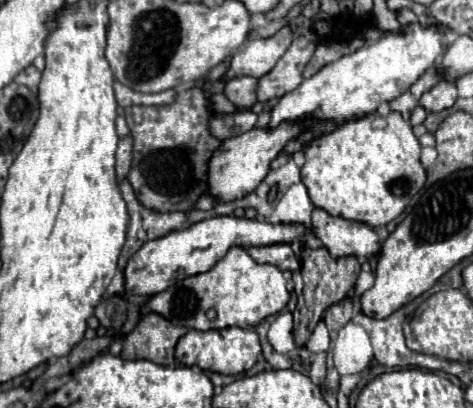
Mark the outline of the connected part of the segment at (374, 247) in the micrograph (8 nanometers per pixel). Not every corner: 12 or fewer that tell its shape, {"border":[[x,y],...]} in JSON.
{"border":[[316,208],[312,230],[332,258],[372,258],[380,236]]}

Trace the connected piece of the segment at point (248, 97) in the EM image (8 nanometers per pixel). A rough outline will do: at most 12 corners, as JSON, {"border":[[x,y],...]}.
{"border":[[232,78],[226,98],[240,110],[256,104],[256,78]]}

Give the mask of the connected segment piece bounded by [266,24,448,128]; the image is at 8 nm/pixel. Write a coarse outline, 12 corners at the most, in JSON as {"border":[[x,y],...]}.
{"border":[[408,24],[278,98],[280,120],[356,120],[402,96],[448,28]]}

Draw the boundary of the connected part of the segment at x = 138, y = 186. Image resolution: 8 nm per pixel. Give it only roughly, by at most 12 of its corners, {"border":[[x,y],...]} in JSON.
{"border":[[210,102],[128,106],[128,180],[158,212],[208,192]]}

